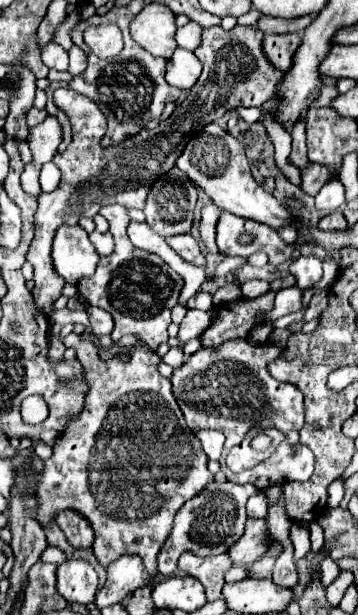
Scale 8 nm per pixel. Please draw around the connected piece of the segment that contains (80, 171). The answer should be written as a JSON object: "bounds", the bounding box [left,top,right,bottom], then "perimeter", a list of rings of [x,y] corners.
{"bounds":[26,25,280,315],"perimeter":[[[220,25],[202,31],[202,43],[194,49],[194,55],[202,63],[202,75],[192,91],[186,95],[186,101],[178,103],[174,113],[168,119],[162,119],[156,129],[142,129],[140,133],[128,137],[120,145],[102,149],[100,141],[107,130],[107,120],[100,107],[88,97],[72,89],[56,89],[54,105],[68,116],[72,125],[72,143],[64,153],[56,153],[52,159],[62,171],[62,179],[56,191],[42,193],[38,197],[38,215],[36,215],[36,235],[26,255],[26,261],[34,267],[36,287],[32,289],[36,307],[44,315],[52,315],[52,303],[60,297],[64,287],[64,277],[54,271],[52,265],[52,239],[60,225],[76,225],[80,217],[94,217],[100,207],[120,203],[124,207],[144,209],[144,201],[152,181],[168,173],[180,157],[184,145],[206,125],[216,119],[222,119],[228,111],[236,107],[262,107],[264,101],[276,95],[280,87],[280,73],[268,65],[268,59],[260,51],[260,41],[264,33],[254,27],[236,25],[230,31],[224,31]]]}

